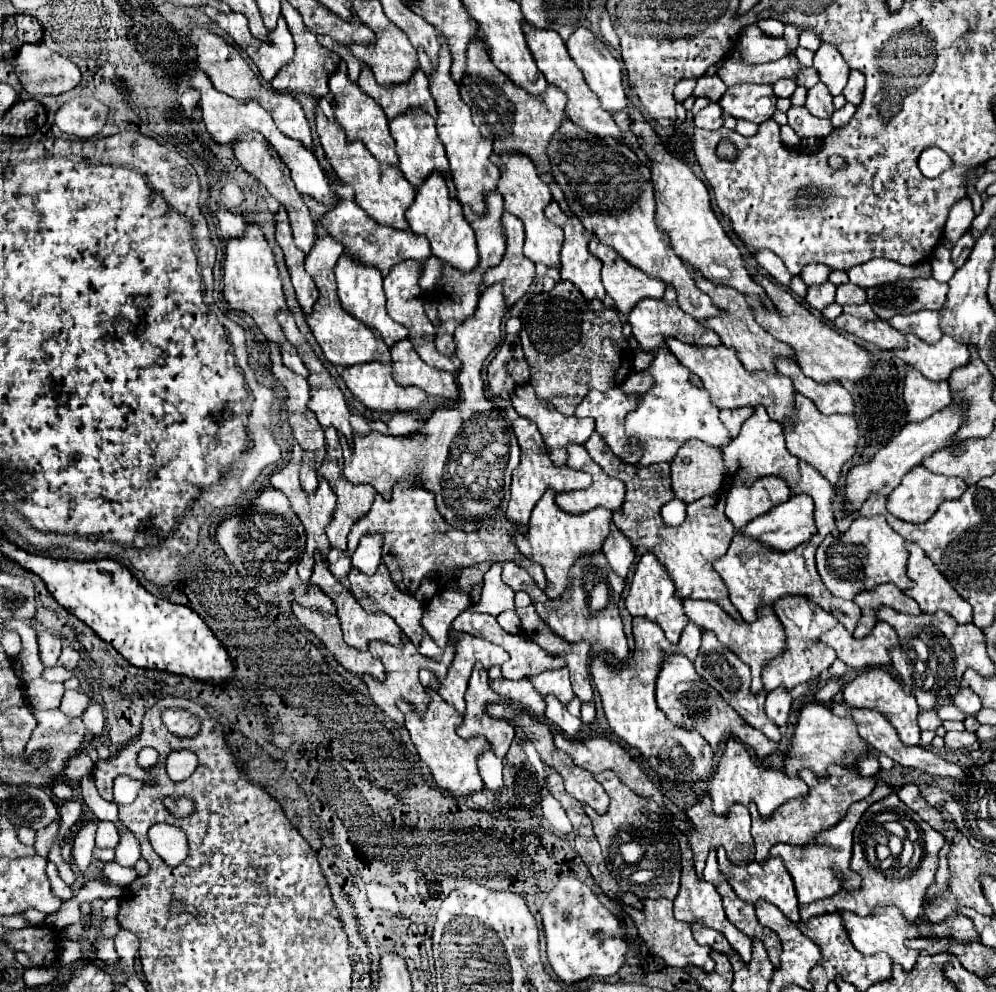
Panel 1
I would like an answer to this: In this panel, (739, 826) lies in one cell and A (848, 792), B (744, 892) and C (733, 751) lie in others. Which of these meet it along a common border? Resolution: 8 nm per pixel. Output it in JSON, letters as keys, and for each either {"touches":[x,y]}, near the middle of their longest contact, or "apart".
{"A":{"touches":[751,834]},"B":{"touches":[729,859]},"C":{"touches":[729,808]}}

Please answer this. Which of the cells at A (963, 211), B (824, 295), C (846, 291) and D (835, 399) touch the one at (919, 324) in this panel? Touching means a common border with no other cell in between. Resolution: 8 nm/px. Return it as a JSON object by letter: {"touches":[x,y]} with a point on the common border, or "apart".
{"A":"apart","B":"apart","C":"apart","D":"apart"}

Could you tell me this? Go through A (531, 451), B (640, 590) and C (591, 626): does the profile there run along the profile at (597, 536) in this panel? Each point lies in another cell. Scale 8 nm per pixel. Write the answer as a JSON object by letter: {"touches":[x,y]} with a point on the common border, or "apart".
{"A":{"touches":[537,501]},"B":"apart","C":{"touches":[570,576]}}

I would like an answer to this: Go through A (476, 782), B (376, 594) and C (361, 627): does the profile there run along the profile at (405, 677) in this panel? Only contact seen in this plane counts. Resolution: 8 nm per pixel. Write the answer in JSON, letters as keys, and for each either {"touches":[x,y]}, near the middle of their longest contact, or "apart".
{"A":{"touches":[413,707]},"B":{"touches":[428,657]},"C":{"touches":[385,643]}}

